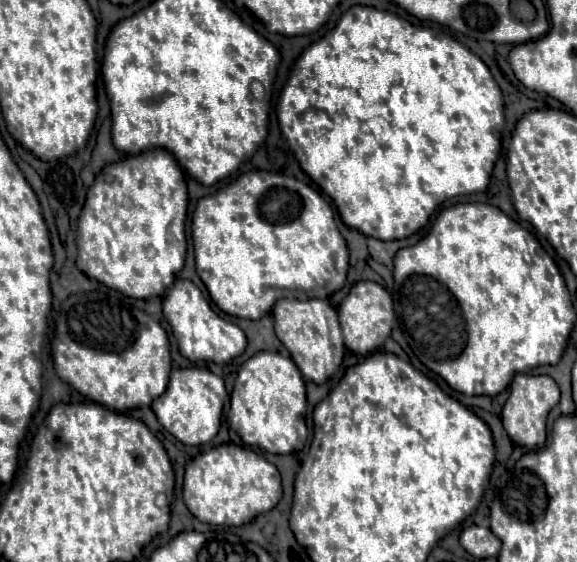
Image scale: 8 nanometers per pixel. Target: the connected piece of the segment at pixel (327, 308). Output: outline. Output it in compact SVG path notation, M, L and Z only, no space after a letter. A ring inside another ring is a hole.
M279 300L273 308L273 320L277 338L289 350L297 368L303 372L303 378L323 384L335 374L342 363L345 346L343 343L338 345L337 333L336 342L333 337L333 332L341 330L337 309L327 300Z

